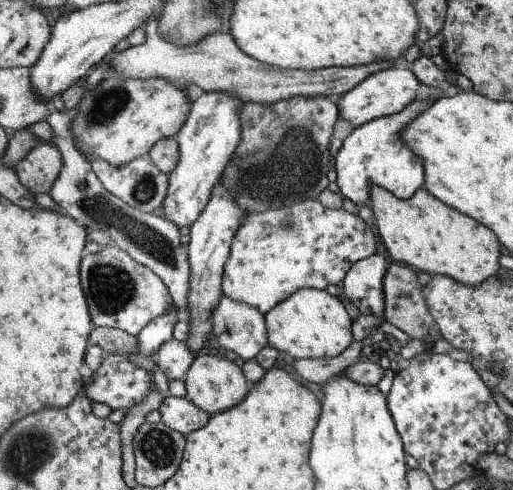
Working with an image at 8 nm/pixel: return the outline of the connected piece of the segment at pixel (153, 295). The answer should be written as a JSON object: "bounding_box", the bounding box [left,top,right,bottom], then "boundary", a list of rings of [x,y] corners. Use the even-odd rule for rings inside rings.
{"bounding_box":[80,244,174,337],"boundary":[[[113,244],[98,253],[88,253],[81,261],[80,276],[96,328],[116,328],[137,337],[153,319],[174,306],[161,276]]]}

